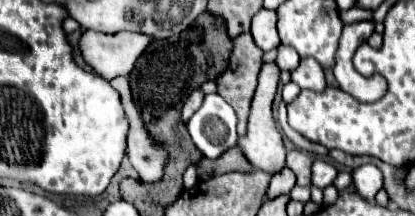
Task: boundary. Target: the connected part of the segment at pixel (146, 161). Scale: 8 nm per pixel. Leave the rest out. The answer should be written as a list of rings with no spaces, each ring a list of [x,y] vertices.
[[[119,76],[110,84],[119,92],[121,104],[125,106],[125,116],[129,118],[129,138],[127,138],[127,158],[139,172],[143,182],[157,182],[163,176],[163,166],[167,162],[167,152],[159,146],[141,122],[141,110],[131,100],[129,76]]]

